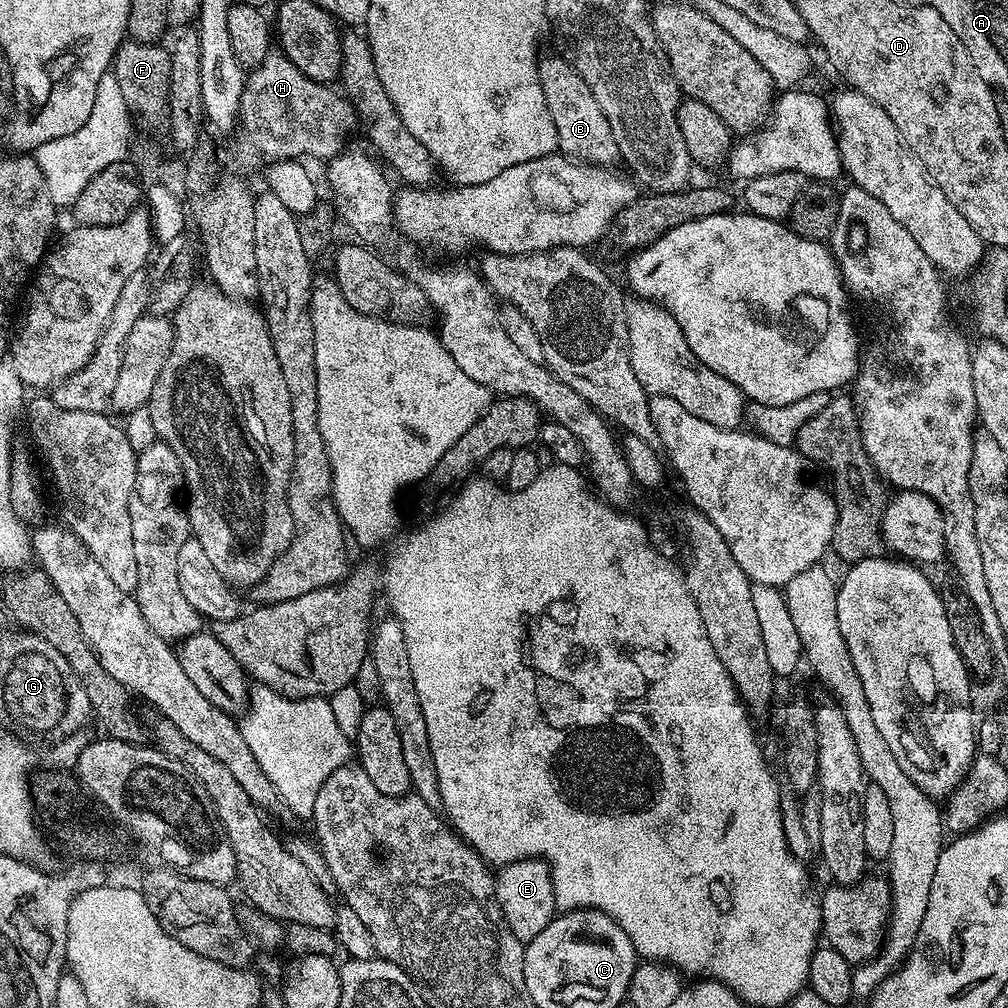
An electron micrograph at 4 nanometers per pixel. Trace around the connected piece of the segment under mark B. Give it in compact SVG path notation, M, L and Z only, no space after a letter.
M541 55L538 78L542 82L550 118L554 122L557 149L569 160L581 164L615 165L620 160L620 151L614 142L610 122L606 122L606 114L602 114L602 106L598 106L594 94L590 94L590 86L586 86L586 78L582 78L582 74L578 74L578 70L570 66L564 55L555 55Z

